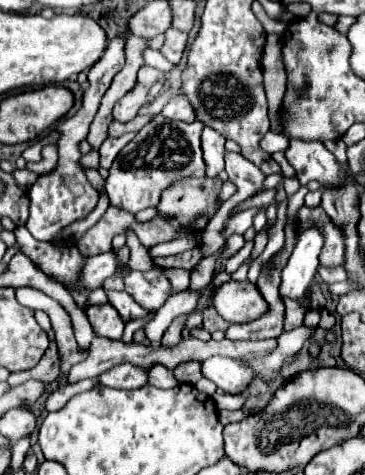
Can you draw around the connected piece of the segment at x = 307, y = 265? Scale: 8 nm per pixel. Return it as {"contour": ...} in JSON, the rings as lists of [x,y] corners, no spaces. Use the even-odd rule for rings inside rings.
{"contour":[[[317,228],[299,234],[299,242],[289,256],[285,268],[281,270],[281,286],[279,292],[283,298],[297,300],[301,304],[307,302],[307,290],[317,274],[319,252],[323,246],[323,236],[319,236]]]}

